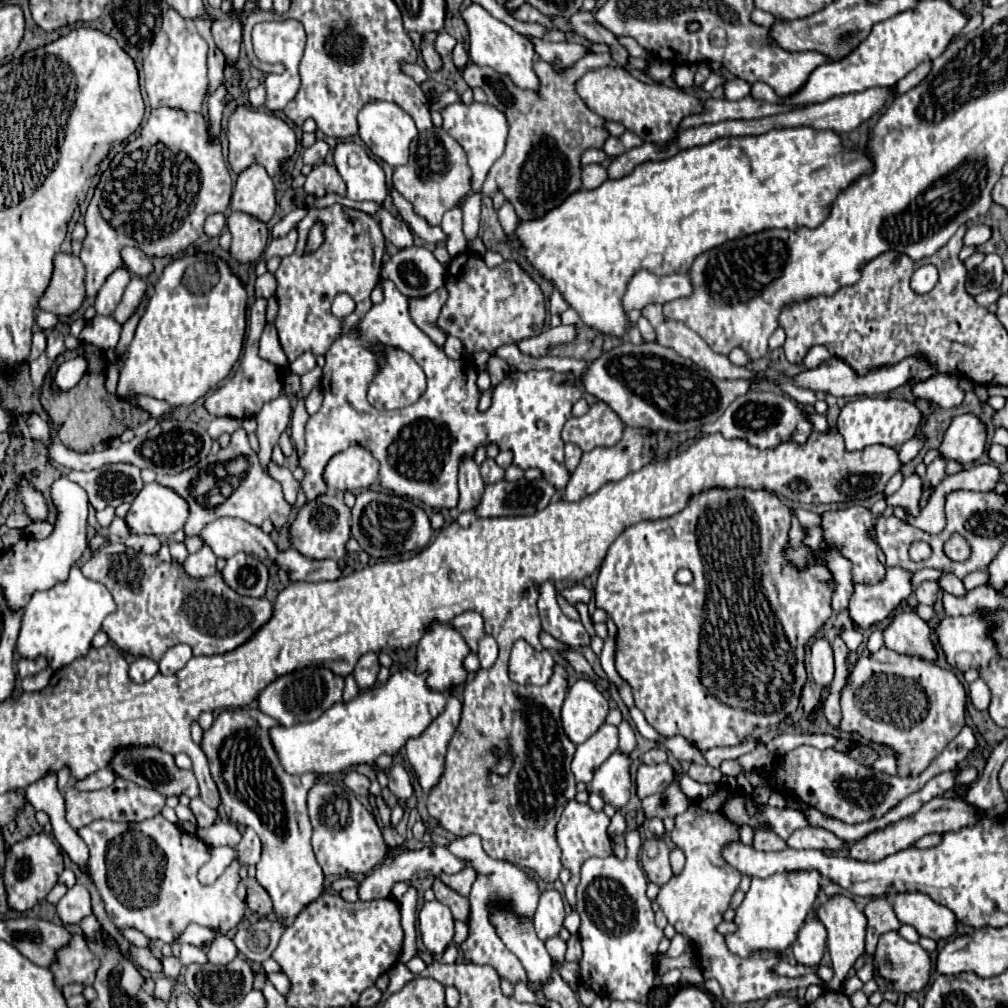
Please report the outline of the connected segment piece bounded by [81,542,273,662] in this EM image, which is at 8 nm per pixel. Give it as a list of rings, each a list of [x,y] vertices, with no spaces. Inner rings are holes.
[[[111,542],[101,548],[101,552],[93,554],[81,566],[81,572],[87,578],[105,584],[117,604],[117,612],[107,616],[103,622],[103,630],[107,632],[109,640],[131,656],[147,656],[155,662],[159,662],[161,656],[179,642],[189,644],[195,656],[229,652],[249,640],[273,614],[273,604],[267,598],[249,598],[233,592],[233,588],[223,582],[219,572],[209,578],[191,578],[181,564],[173,562],[167,544],[163,544],[157,556],[145,556],[143,552],[137,552],[123,542]]]

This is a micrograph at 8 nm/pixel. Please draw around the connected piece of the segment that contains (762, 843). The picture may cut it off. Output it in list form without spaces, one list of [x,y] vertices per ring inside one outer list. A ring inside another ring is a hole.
[[[757,830],[753,838],[753,848],[755,850],[785,850],[787,844],[775,832]]]

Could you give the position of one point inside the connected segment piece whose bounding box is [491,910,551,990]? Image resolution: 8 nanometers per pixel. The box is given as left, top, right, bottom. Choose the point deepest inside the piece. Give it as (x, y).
(518, 935)

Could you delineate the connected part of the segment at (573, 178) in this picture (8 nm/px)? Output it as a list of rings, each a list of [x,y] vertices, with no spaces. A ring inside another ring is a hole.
[[[587,52],[581,60],[577,60],[571,68],[557,74],[553,72],[551,64],[539,60],[535,62],[535,74],[541,80],[539,96],[531,90],[517,88],[507,76],[497,74],[493,68],[481,68],[481,66],[467,66],[463,72],[465,82],[475,88],[483,88],[489,104],[503,110],[509,120],[509,136],[507,136],[507,148],[505,152],[519,152],[517,156],[523,156],[523,164],[519,170],[511,170],[503,164],[505,156],[497,164],[495,176],[501,192],[505,198],[515,206],[515,212],[519,220],[531,220],[543,216],[547,210],[533,210],[541,206],[543,198],[551,198],[551,208],[559,206],[569,194],[581,188],[581,162],[579,156],[587,148],[601,148],[605,140],[609,138],[609,132],[605,132],[605,120],[597,116],[593,110],[587,108],[587,104],[577,96],[575,82],[585,76],[585,72],[619,64],[613,60],[609,52],[595,54]]]

